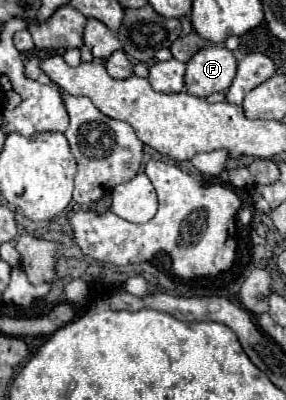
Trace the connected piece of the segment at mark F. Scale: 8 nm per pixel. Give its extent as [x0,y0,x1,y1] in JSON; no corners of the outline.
[185,46,237,98]

